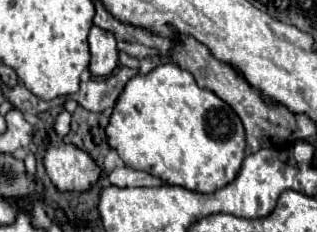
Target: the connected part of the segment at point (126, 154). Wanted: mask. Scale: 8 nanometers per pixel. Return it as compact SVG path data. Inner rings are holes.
M161 63L151 73L129 79L109 119L107 137L111 149L119 153L125 165L153 165L149 171L167 185L179 185L199 193L213 193L229 185L245 159L245 131L239 115L215 93L201 89L189 71L173 63Z

